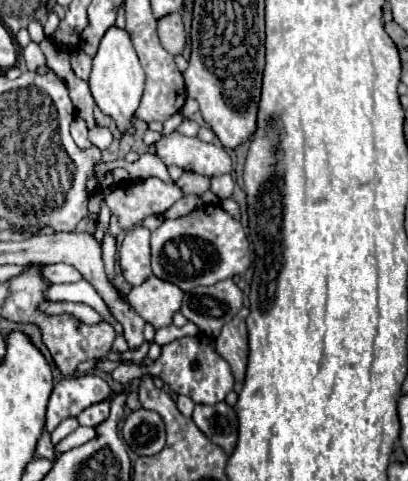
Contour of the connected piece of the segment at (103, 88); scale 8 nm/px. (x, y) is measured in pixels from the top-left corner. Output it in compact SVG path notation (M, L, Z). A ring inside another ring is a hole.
M112 26L104 34L100 48L98 48L98 54L94 56L92 74L90 74L88 84L90 84L90 92L92 92L98 108L116 122L116 128L122 134L136 132L132 118L140 106L142 92L144 92L144 70L138 62L138 56L132 48L132 42L130 42L130 36L126 34L126 30Z

